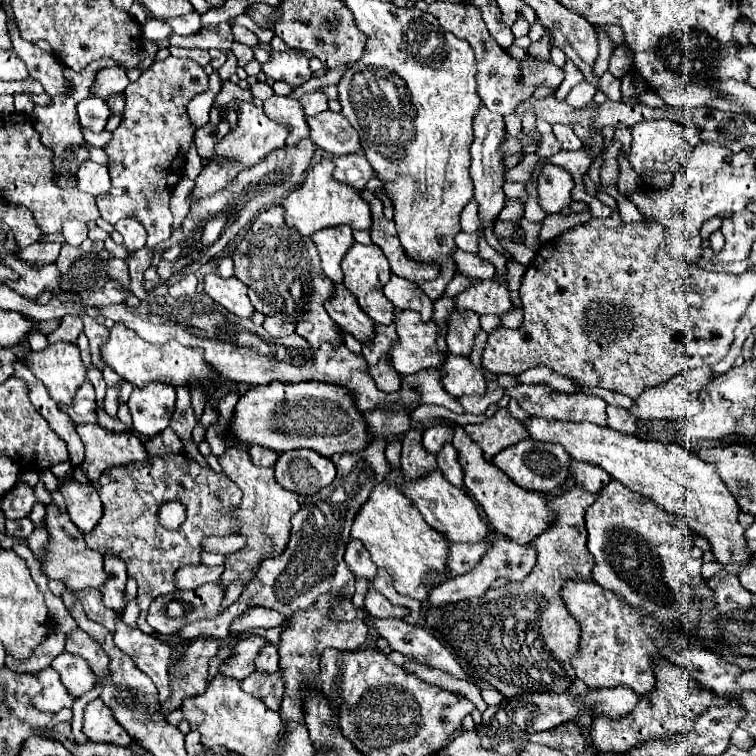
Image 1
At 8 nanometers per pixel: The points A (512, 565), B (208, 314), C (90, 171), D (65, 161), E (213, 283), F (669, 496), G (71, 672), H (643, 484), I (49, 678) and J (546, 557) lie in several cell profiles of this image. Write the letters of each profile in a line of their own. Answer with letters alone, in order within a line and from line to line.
A
B
C
D
E
F H
G
I
J

